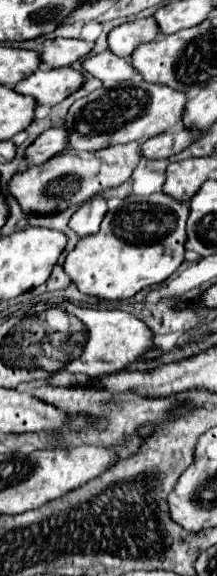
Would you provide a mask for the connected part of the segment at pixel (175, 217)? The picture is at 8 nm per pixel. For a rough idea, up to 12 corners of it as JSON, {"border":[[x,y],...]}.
{"border":[[132,194],[62,264],[132,298],[184,262],[188,206]]}

